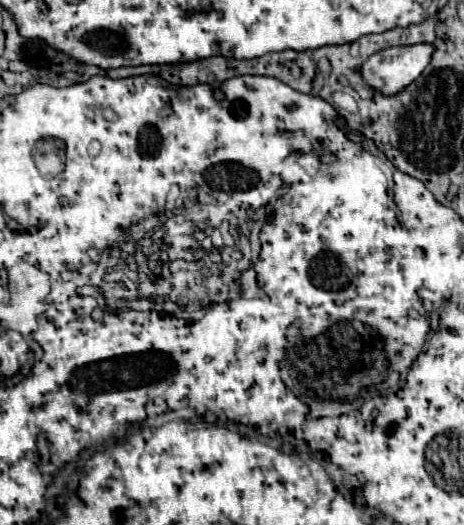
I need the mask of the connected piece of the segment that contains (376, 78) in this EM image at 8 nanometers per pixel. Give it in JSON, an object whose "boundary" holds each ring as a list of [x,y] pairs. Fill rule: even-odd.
{"boundary":[[[419,43],[409,47],[389,47],[371,55],[363,67],[363,79],[385,95],[395,95],[415,81],[433,53],[431,45]]]}

